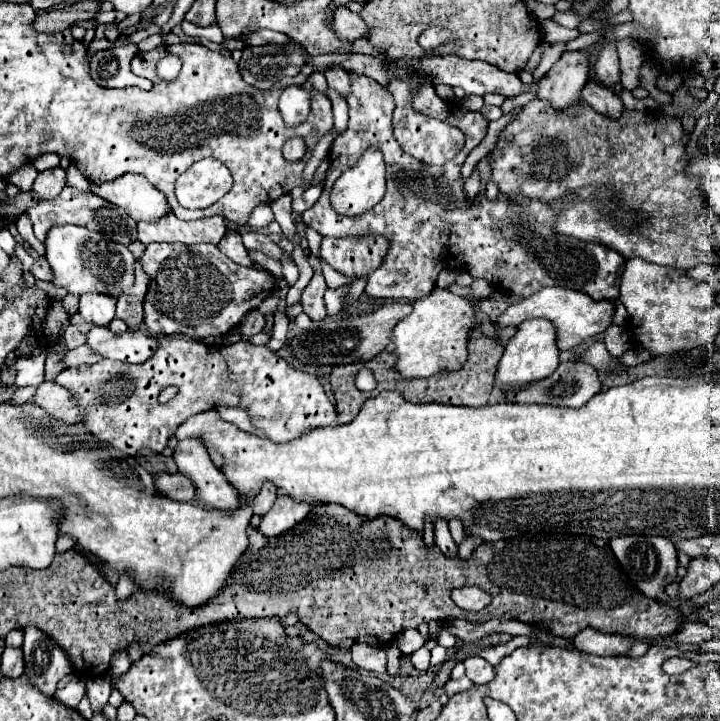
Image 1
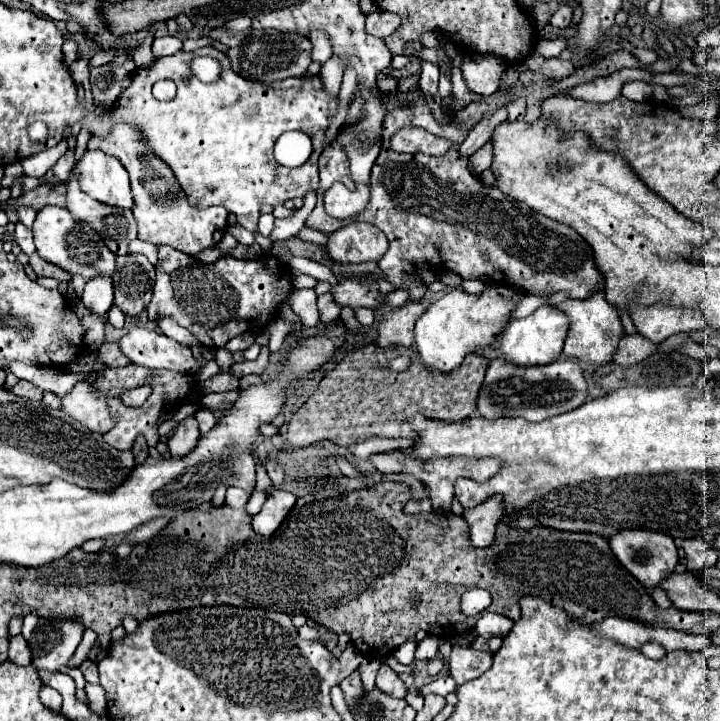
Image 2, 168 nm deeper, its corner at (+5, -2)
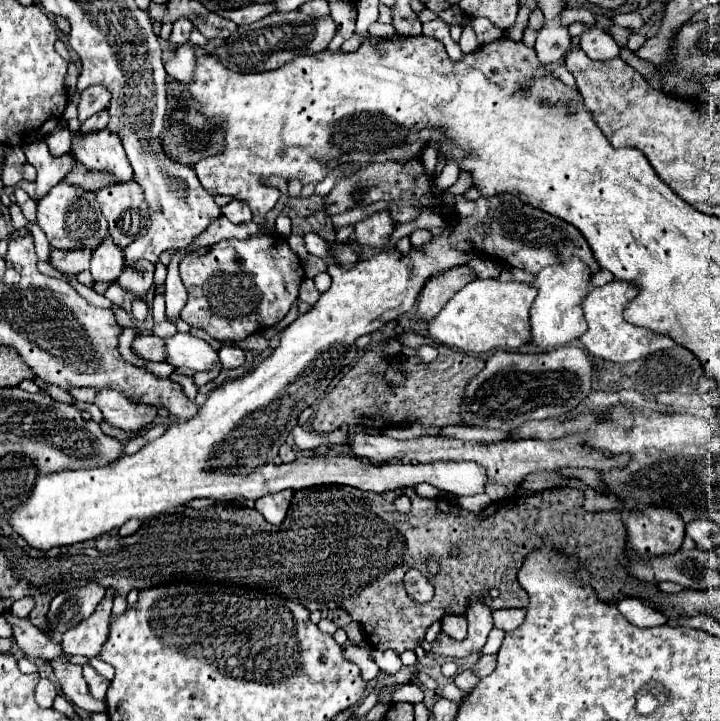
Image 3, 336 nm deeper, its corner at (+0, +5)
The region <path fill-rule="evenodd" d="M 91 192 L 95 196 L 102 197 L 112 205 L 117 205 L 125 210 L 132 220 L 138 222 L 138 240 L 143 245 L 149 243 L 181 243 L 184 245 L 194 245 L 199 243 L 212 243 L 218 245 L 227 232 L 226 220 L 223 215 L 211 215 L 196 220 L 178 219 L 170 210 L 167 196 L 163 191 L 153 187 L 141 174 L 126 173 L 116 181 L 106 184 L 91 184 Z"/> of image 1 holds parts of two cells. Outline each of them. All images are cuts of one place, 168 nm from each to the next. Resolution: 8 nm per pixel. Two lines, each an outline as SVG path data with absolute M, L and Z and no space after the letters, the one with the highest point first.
M126 173L116 181L91 184L91 192L125 210L135 222L155 222L170 210L167 196L141 174Z
M170 211L160 221L138 222L138 240L145 246L154 242L218 245L227 232L225 221L223 215L211 215L196 220L178 219Z

